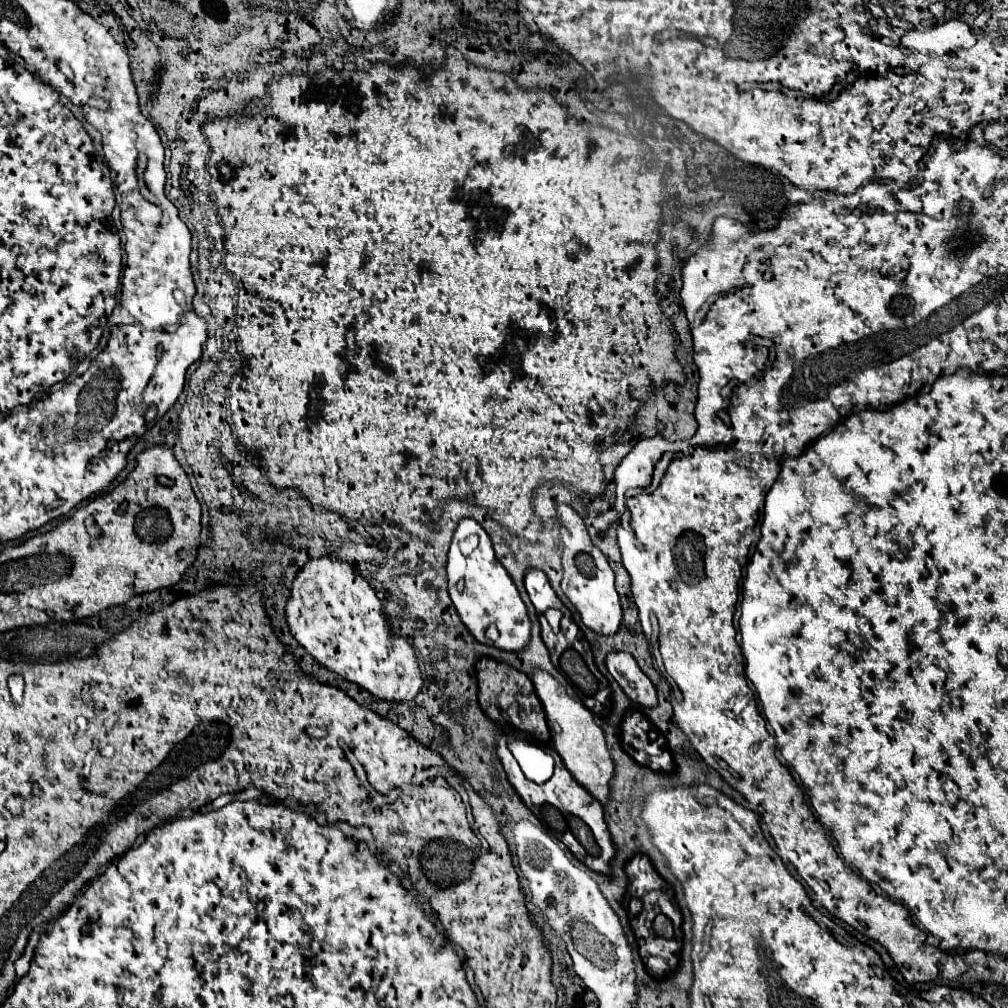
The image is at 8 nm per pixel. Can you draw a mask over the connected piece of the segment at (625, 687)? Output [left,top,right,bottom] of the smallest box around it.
[606,651,656,707]

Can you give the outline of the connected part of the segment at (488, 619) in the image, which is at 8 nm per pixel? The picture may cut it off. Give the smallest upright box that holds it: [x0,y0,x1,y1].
[446,517,530,651]

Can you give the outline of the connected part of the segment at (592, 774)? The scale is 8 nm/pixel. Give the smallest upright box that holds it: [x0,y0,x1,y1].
[532,669,612,803]

